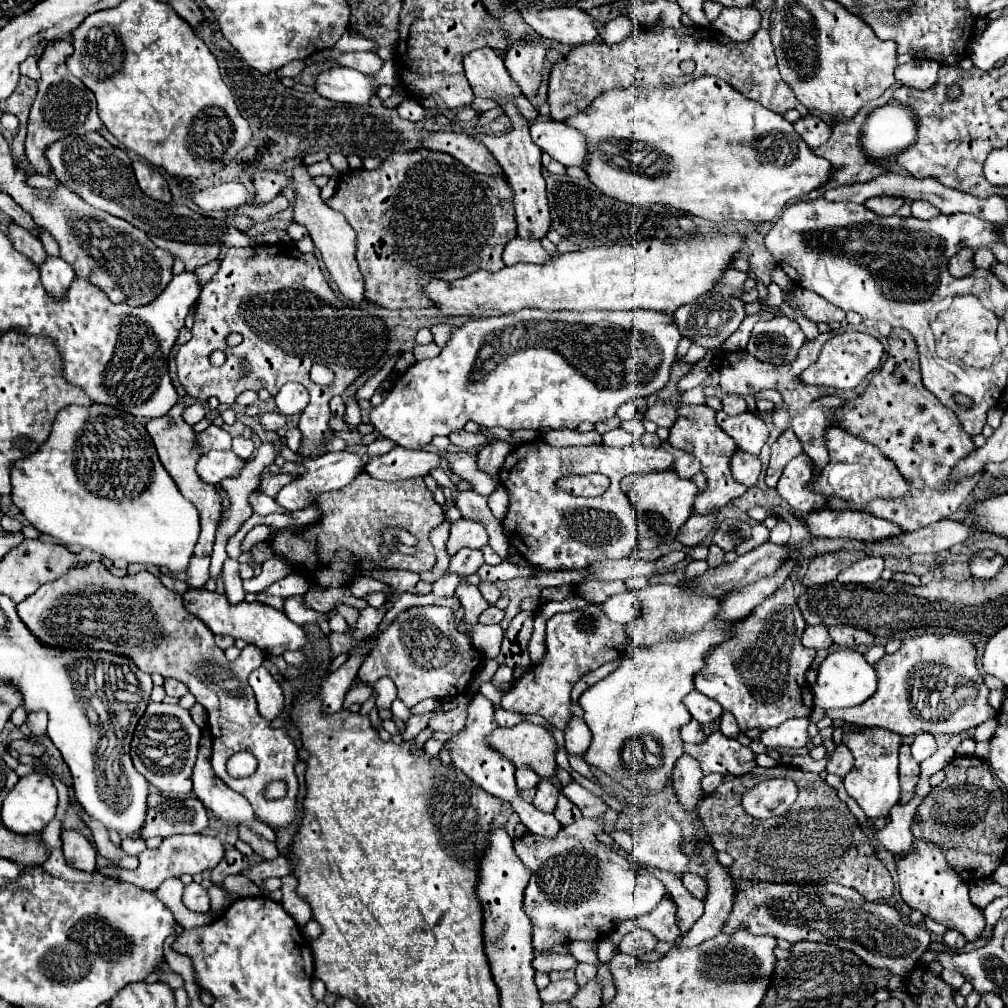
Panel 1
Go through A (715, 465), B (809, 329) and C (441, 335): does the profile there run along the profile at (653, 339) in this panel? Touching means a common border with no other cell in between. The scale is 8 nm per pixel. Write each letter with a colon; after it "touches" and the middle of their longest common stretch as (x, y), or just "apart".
A: touches (665, 384)
B: apart
C: touches (448, 339)

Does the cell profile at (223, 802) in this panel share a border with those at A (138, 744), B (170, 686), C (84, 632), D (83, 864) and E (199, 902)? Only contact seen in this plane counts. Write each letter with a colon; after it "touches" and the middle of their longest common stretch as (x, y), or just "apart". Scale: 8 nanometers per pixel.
A: touches (194, 762)
B: apart
C: touches (222, 779)
D: apart
E: apart

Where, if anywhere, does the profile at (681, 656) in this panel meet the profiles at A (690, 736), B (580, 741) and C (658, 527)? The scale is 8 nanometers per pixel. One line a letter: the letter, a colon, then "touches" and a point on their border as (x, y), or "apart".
A: touches (679, 730)
B: touches (590, 734)
C: apart

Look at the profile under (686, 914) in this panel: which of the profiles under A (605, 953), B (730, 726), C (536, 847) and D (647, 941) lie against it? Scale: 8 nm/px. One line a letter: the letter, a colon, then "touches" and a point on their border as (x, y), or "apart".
A: apart
B: apart
C: touches (663, 886)
D: apart

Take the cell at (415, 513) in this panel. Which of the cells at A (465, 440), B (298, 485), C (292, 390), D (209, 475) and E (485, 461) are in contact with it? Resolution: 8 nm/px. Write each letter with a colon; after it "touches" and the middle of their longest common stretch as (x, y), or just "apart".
A: apart
B: touches (339, 488)
C: apart
D: apart
E: apart

